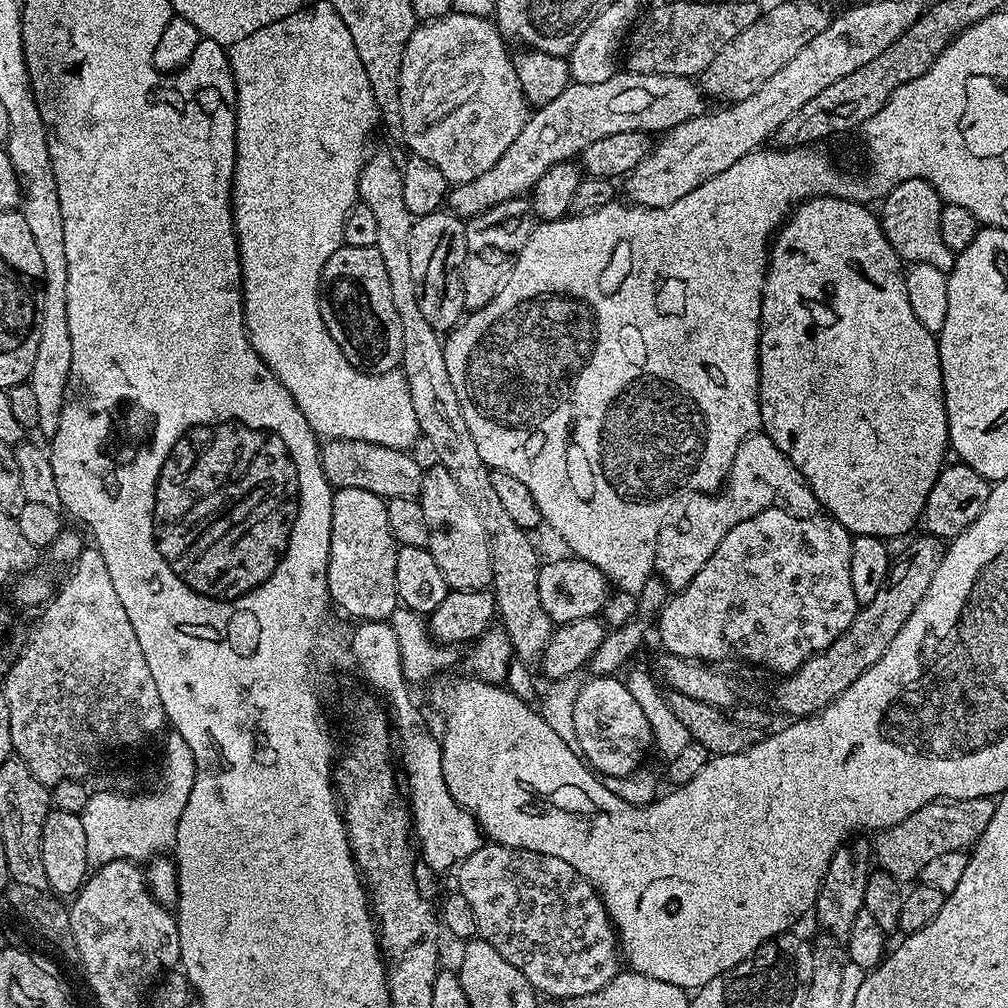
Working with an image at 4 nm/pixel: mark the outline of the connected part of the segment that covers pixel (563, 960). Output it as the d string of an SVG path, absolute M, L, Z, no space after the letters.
M485 842L470 858L458 865L455 873L458 891L470 902L478 922L479 939L498 950L506 962L520 970L537 993L557 996L563 1002L575 996L594 994L609 983L622 968L622 953L618 947L612 919L600 901L600 895L562 858L538 854L525 848Z

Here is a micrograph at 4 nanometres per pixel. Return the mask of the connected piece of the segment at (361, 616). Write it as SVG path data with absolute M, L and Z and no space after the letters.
M338 488L332 493L332 533L330 534L330 554L328 555L328 595L335 607L340 608L350 615L356 616L360 622L388 622L393 618L392 611L398 608L396 587L394 586L394 562L396 561L397 543L390 534L390 522L386 522L386 501L378 494L370 494L370 490L358 490L357 488Z

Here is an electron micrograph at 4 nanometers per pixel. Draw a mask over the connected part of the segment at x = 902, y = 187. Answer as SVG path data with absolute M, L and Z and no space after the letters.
M922 178L903 180L898 186L889 190L887 196L883 197L883 204L884 209L879 209L878 212L880 225L890 246L894 246L901 261L909 265L934 266L947 273L952 271L956 253L946 247L946 242L942 242L941 227L938 226L938 218L942 214L945 203L941 200L938 190L930 186L930 182Z

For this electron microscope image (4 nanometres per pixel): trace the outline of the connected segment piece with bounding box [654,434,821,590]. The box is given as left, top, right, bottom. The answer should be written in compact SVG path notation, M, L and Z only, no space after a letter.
M763 434L747 436L738 446L738 454L734 454L734 466L723 488L715 494L689 495L660 525L655 575L661 576L670 590L686 587L694 574L710 562L710 554L718 550L722 538L726 538L738 522L746 522L746 518L754 518L754 514L777 506L786 506L788 511L802 518L810 518L821 511L818 498L814 498L800 471L778 446L774 446L772 439Z

